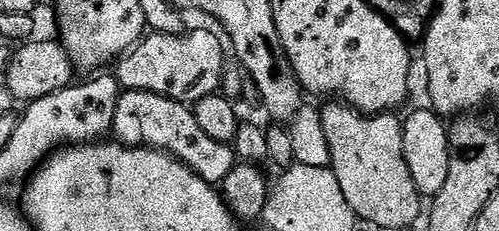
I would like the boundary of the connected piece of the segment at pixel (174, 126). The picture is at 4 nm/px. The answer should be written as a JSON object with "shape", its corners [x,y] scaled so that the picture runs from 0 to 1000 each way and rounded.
{"shape":[[[279,390],[238,403],[226,593],[248,632],[287,632],[305,649],[327,649],[345,684],[359,684],[409,784],[441,797],[473,714],[467,628],[425,606],[425,589],[411,580],[401,537],[393,537],[387,472],[379,455],[371,459],[373,450],[371,437],[355,424],[331,424],[319,407]]]}

